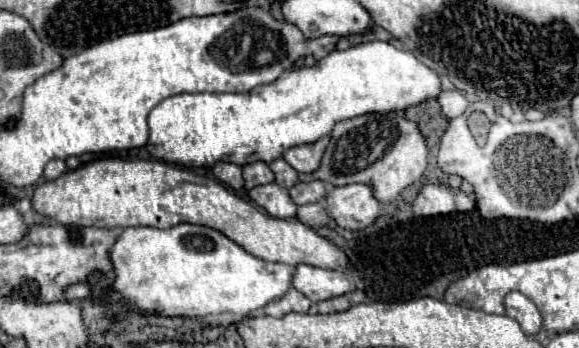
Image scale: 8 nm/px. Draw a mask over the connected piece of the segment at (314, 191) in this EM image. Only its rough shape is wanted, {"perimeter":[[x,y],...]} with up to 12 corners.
{"perimeter":[[322,180],[298,182],[290,188],[292,200],[300,204],[326,198],[328,184]]}

